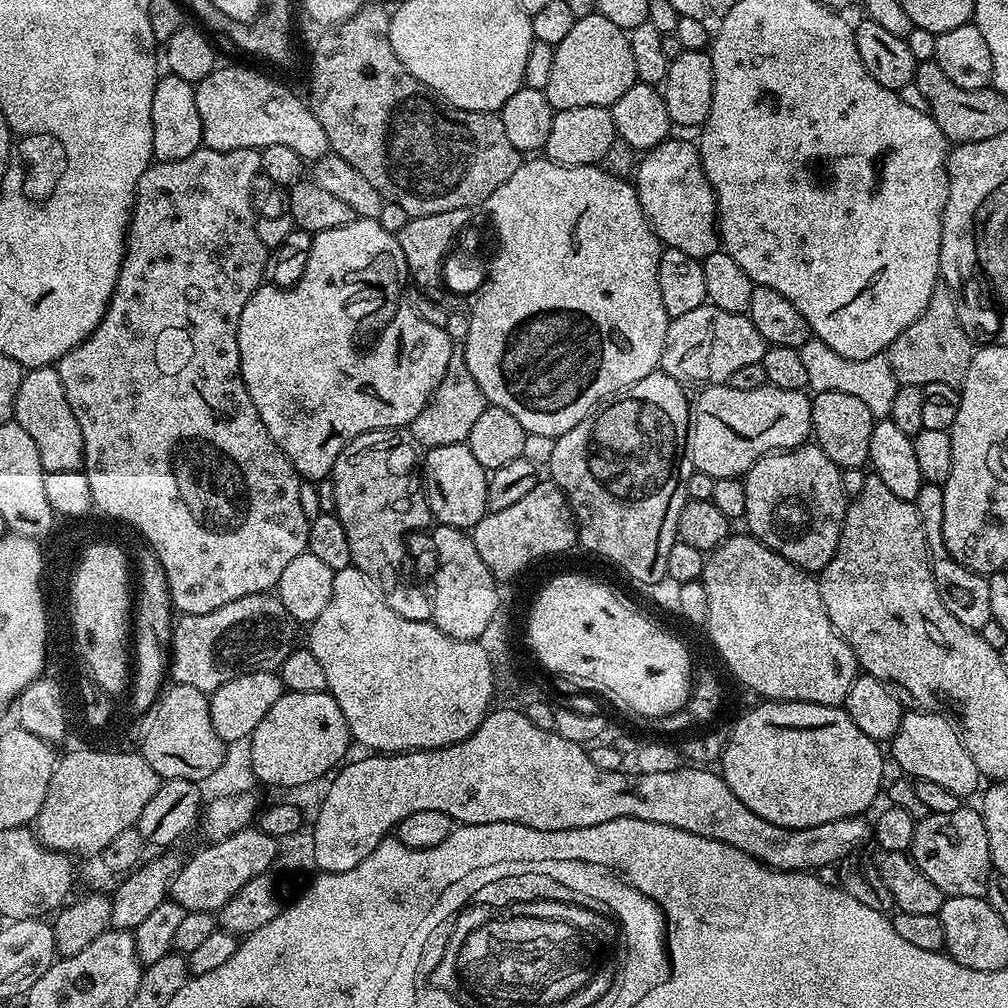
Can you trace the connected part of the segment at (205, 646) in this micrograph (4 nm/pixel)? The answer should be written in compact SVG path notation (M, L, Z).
M272 592L250 594L246 598L226 602L226 606L218 606L218 610L210 610L210 614L181 615L179 619L175 621L171 629L171 679L178 684L194 686L206 694L218 690L222 682L230 682L230 678L247 672L276 672L282 666L285 658L298 647L296 619L290 614L290 610L286 610L286 606L282 606L279 596Z

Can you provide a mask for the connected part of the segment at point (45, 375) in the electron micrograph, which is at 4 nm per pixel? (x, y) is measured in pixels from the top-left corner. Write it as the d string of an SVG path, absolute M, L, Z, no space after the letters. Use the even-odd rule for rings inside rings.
M49 366L46 368L34 368L25 371L20 378L20 385L18 386L18 394L16 395L16 411L14 413L15 423L22 426L22 430L26 430L26 434L30 434L30 438L34 438L34 446L38 446L38 458L42 462L45 472L57 472L58 470L74 470L81 471L84 467L84 439L82 438L82 430L78 426L78 422L74 418L74 410L70 406L70 402L66 398L66 390L62 386L62 378L56 373L55 367Z

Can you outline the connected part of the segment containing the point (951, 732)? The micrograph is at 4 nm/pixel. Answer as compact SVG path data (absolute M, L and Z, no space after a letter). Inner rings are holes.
M923 710L905 711L898 734L894 734L890 741L890 748L897 766L901 768L899 771L905 777L934 782L961 798L975 797L981 787L978 766L974 766L974 758L970 758L955 723L947 715Z

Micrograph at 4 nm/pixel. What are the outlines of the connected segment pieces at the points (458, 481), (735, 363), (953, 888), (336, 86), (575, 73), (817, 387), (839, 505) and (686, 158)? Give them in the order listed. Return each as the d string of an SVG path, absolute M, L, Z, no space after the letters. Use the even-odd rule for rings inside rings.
M467 443L427 449L422 460L422 468L426 473L428 505L433 517L440 524L470 530L489 511L489 473L478 464Z
M706 302L698 306L698 310L689 310L669 319L660 368L685 386L715 386L728 381L734 370L742 370L742 366L747 364L761 363L765 347L762 334L758 334L754 322L747 315L727 312Z
M961 806L950 814L930 812L916 821L910 849L912 861L942 890L945 897L985 898L994 879L990 842L986 838L984 819L975 807Z
M365 6L358 10L358 14L354 14L354 18L341 24L333 24L327 30L321 31L324 33L312 52L312 81L308 84L308 92L312 95L310 107L314 118L318 118L318 122L322 122L322 130L326 130L329 149L335 155L346 158L346 162L350 162L350 166L354 166L358 174L364 175L370 186L374 186L374 190L378 190L378 194L382 194L389 205L397 204L402 211L408 212L409 217L442 214L446 210L463 208L479 209L484 201L490 198L490 194L494 194L494 190L498 190L498 186L502 186L502 182L506 182L506 178L510 178L510 174L518 170L522 162L522 153L510 144L510 137L506 135L506 129L502 127L497 113L467 112L441 102L436 93L431 92L422 82L418 82L418 78L414 78L414 74L410 74L410 70L406 70L402 62L398 62L398 54L394 54L394 46L390 46L391 21L389 9Z
M598 14L577 18L570 34L566 34L566 38L554 47L556 53L550 82L546 82L542 91L556 112L574 110L574 106L607 108L618 102L618 98L622 98L622 94L637 83L628 32L614 26L610 18L602 18Z
M810 338L800 348L800 353L805 365L809 389L813 393L837 390L854 394L869 407L873 419L887 419L891 415L899 384L885 355L866 359L844 358L842 355L835 354L830 346L815 338Z
M805 442L799 448L789 448L787 452L772 452L763 456L743 477L746 486L746 514L743 519L748 523L747 531L794 566L803 568L809 574L819 574L830 558L834 558L844 525L846 497L842 490L841 471L812 442Z
M663 140L657 148L650 148L635 165L634 183L661 245L682 250L698 261L703 261L721 247L716 192L706 178L700 164L700 149L688 140Z

